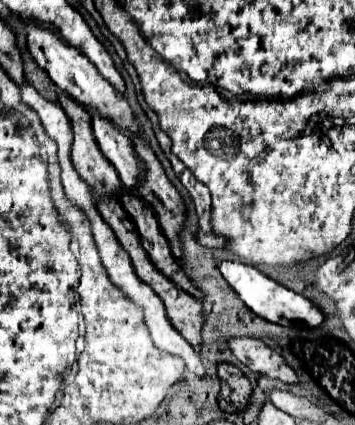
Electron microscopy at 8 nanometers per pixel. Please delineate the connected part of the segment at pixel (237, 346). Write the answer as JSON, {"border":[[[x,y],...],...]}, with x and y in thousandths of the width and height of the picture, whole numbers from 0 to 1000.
{"border":[[[662,791],[645,800],[645,819],[662,842],[713,875],[741,875],[763,889],[786,889],[803,904],[837,899],[825,866],[752,809],[701,791]]]}

